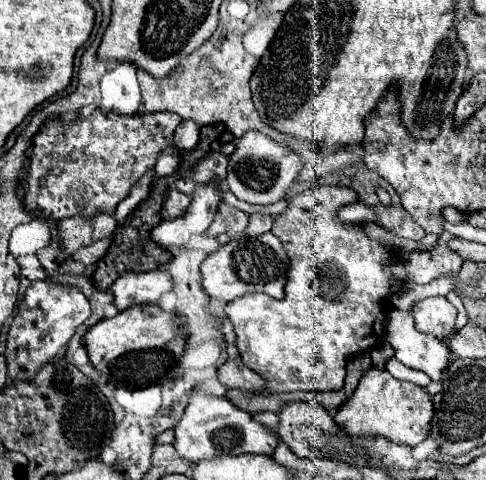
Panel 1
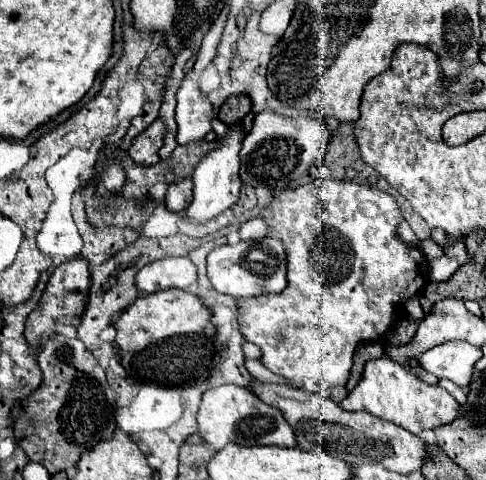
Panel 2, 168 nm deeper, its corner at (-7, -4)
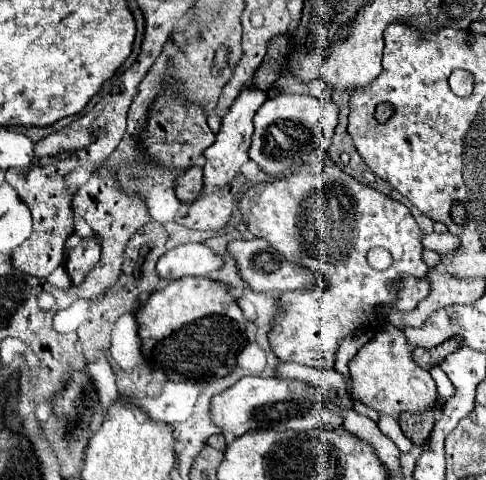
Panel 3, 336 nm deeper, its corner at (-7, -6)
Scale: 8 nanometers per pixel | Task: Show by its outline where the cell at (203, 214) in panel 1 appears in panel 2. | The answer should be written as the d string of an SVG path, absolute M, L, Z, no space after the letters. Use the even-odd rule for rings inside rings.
M231 124L229 132L219 140L219 148L211 150L195 168L193 172L193 202L187 208L187 216L195 222L203 222L207 218L215 218L223 210L227 210L231 204L239 200L239 190L241 190L241 180L239 180L239 150L243 142L243 126L241 124Z

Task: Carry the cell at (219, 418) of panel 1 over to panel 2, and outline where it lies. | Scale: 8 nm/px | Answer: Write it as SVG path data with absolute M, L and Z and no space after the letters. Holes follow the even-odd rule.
M225 384L217 388L209 388L203 394L199 414L199 436L205 440L205 444L211 444L215 450L221 450L229 442L237 442L243 446L295 446L295 430L287 424L283 412L279 408L265 404L249 386L235 386Z

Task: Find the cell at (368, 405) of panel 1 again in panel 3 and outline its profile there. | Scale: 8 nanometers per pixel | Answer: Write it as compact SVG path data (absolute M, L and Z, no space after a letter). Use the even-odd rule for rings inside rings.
M383 324L375 338L367 342L355 358L349 362L349 372L353 380L351 398L355 402L361 402L379 414L399 416L403 412L411 414L423 414L429 408L435 408L439 402L435 380L429 372L421 370L413 362L411 350L407 350L407 338L401 330L393 328L391 324Z

